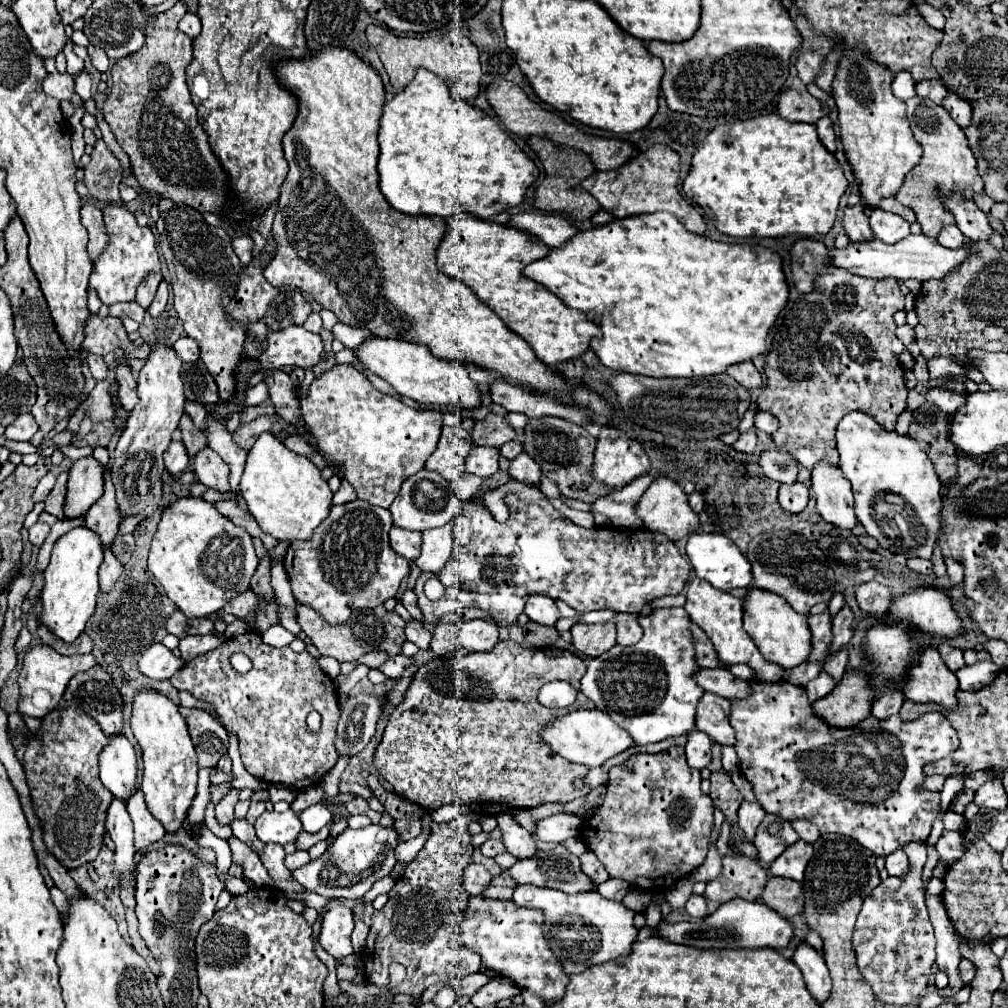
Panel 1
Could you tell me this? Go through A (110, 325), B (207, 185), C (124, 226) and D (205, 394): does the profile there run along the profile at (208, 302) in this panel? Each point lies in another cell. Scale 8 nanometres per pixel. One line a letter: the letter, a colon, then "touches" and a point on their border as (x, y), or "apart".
A: apart
B: touches (183, 203)
C: touches (156, 241)
D: touches (212, 378)

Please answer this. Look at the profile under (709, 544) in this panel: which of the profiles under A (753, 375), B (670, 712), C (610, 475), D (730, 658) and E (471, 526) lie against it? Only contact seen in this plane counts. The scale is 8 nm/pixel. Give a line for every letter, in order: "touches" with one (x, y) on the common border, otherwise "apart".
A: apart
B: apart
C: apart
D: touches (711, 584)
E: touches (689, 562)

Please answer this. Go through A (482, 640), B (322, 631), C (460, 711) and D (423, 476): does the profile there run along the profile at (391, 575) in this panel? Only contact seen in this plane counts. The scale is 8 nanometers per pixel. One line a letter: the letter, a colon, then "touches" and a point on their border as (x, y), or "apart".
A: apart
B: touches (339, 624)
C: apart
D: touches (391, 515)

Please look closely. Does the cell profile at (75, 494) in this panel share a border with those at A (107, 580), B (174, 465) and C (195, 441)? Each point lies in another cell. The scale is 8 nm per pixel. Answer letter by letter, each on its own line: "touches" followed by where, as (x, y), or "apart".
A: apart
B: apart
C: apart

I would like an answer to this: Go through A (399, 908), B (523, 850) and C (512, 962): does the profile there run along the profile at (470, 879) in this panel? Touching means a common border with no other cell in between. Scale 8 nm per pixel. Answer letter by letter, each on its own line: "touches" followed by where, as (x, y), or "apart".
A: touches (462, 878)
B: apart
C: touches (475, 895)

